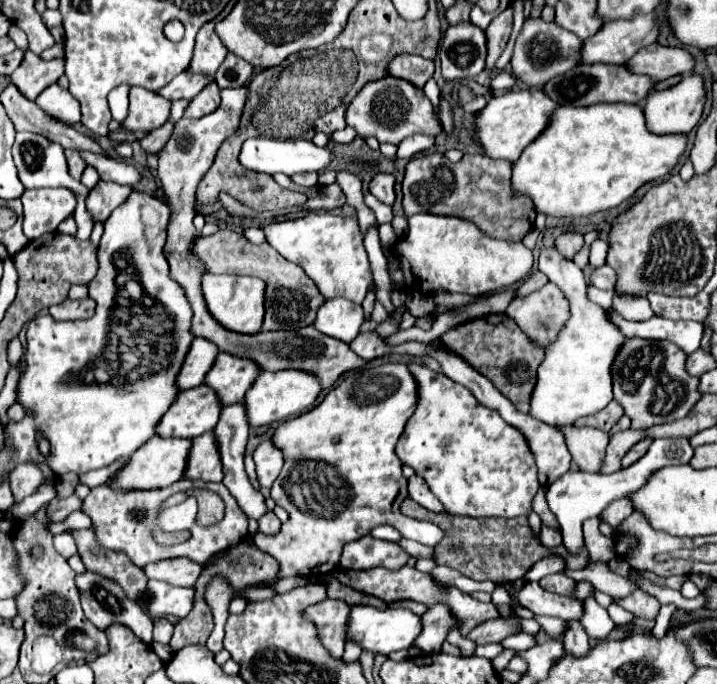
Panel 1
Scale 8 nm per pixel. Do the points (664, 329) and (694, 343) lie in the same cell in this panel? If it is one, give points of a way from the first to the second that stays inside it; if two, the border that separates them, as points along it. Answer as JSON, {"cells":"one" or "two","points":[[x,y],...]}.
{"cells":"one","points":[[679,335]]}

